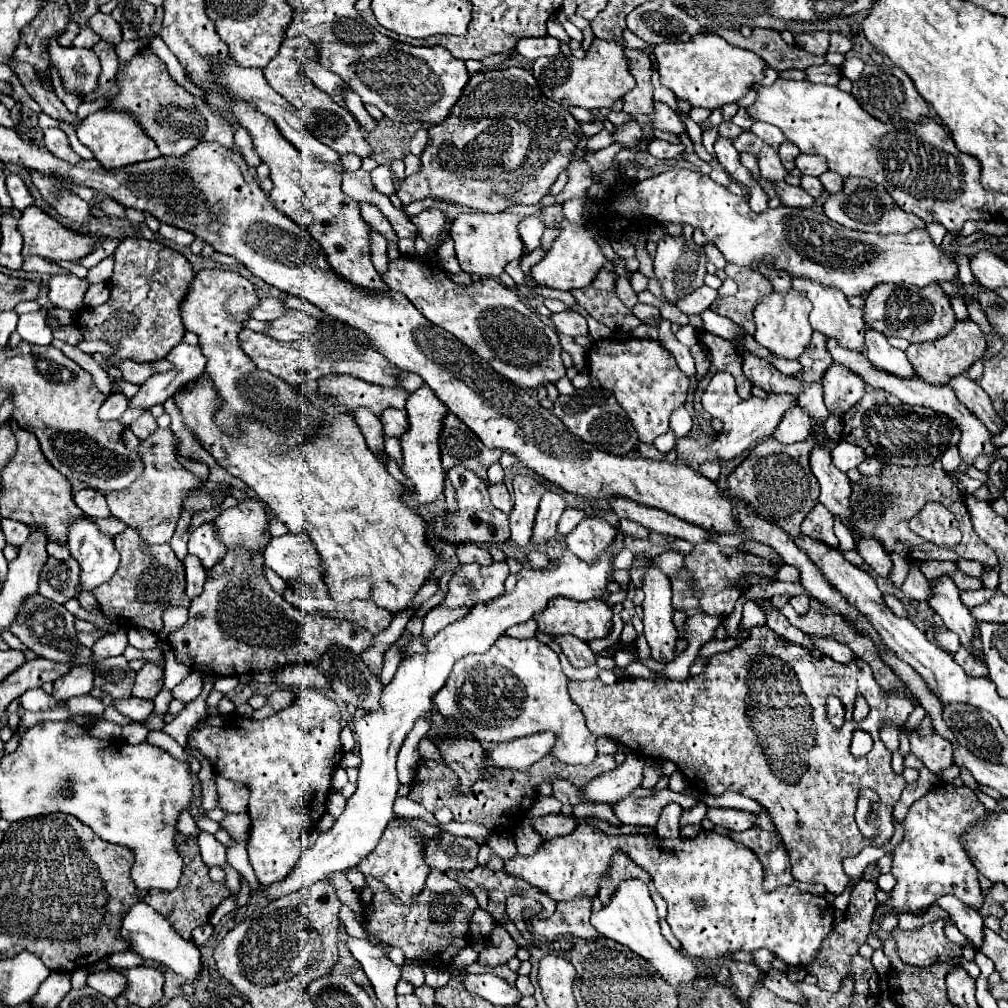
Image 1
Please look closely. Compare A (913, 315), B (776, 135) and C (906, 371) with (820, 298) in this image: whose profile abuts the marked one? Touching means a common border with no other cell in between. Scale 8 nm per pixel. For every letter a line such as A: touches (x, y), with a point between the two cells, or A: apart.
A: touches (864, 320)
B: apart
C: touches (865, 341)

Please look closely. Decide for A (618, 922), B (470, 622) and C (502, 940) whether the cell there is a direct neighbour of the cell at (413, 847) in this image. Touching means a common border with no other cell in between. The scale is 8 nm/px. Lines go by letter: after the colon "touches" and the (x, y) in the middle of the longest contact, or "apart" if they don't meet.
A: apart
B: touches (377, 843)
C: apart

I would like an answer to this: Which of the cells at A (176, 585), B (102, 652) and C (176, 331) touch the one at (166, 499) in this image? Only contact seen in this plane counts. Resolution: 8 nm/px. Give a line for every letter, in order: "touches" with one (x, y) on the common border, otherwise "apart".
A: touches (141, 538)
B: apart
C: apart

